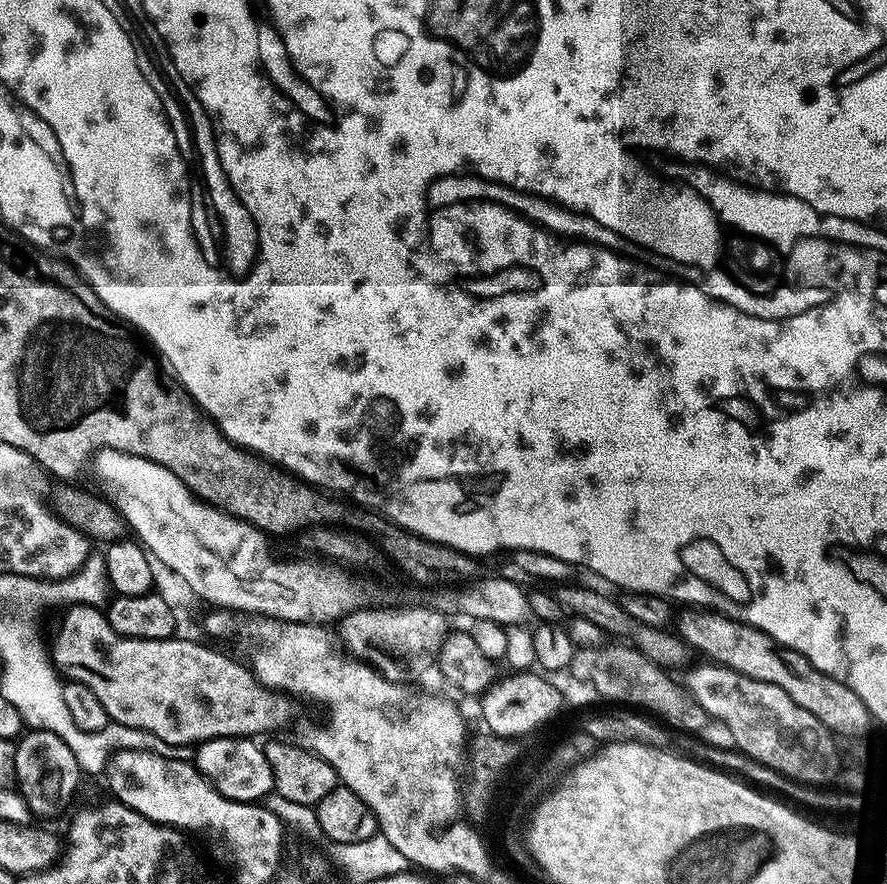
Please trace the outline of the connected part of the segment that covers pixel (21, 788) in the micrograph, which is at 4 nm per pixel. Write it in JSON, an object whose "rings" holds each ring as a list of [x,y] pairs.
{"rings":[[[41,728],[28,730],[15,741],[14,770],[18,791],[33,813],[52,812],[60,808],[76,792],[82,773],[70,746],[58,734]]]}

